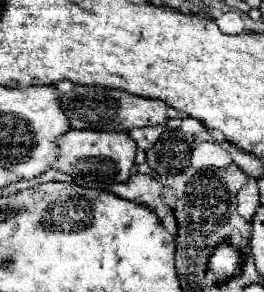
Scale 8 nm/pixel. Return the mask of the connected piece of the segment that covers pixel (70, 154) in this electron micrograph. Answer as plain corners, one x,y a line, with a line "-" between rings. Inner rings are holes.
68,131
58,139
60,159
56,163
58,171
64,171
76,179
84,181
112,181
124,183
134,167
134,155
138,145
128,133
106,133
106,131

